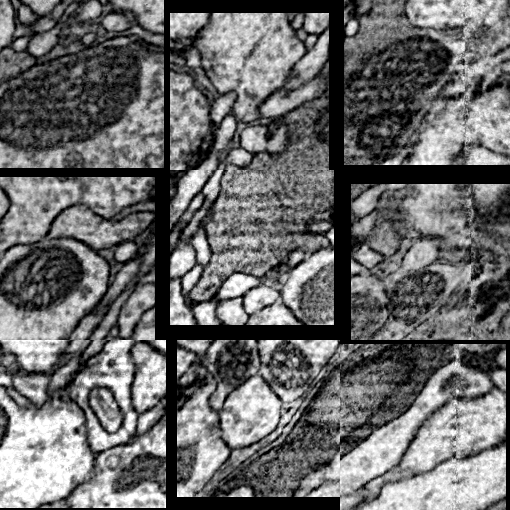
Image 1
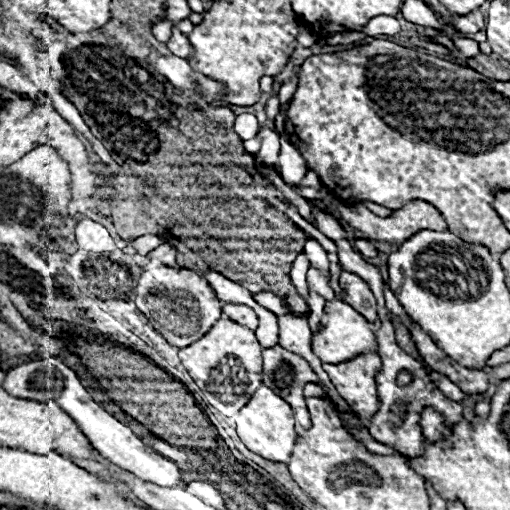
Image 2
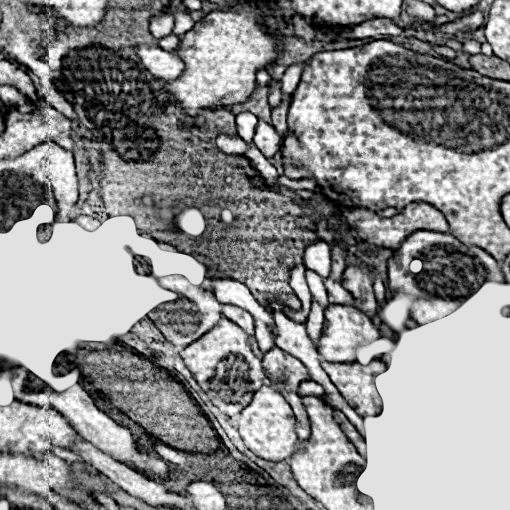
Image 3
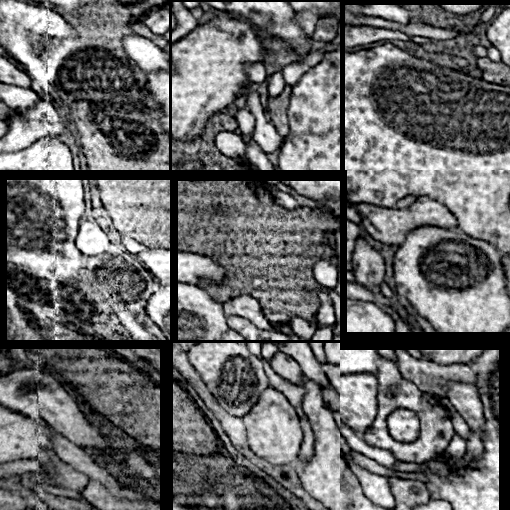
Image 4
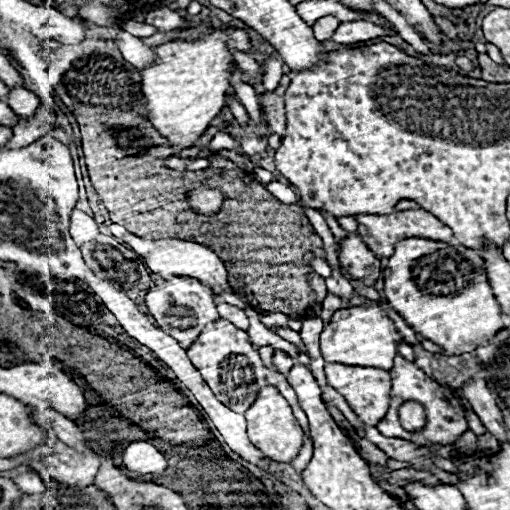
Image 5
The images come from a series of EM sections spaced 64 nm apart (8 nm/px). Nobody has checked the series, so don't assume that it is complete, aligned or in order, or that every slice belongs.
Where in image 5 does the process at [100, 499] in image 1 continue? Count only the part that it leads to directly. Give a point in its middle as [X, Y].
[339, 477]

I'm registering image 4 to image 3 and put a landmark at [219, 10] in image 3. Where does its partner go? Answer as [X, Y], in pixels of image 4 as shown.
[221, 11]

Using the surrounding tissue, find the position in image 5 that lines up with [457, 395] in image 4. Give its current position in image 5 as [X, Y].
[468, 385]

